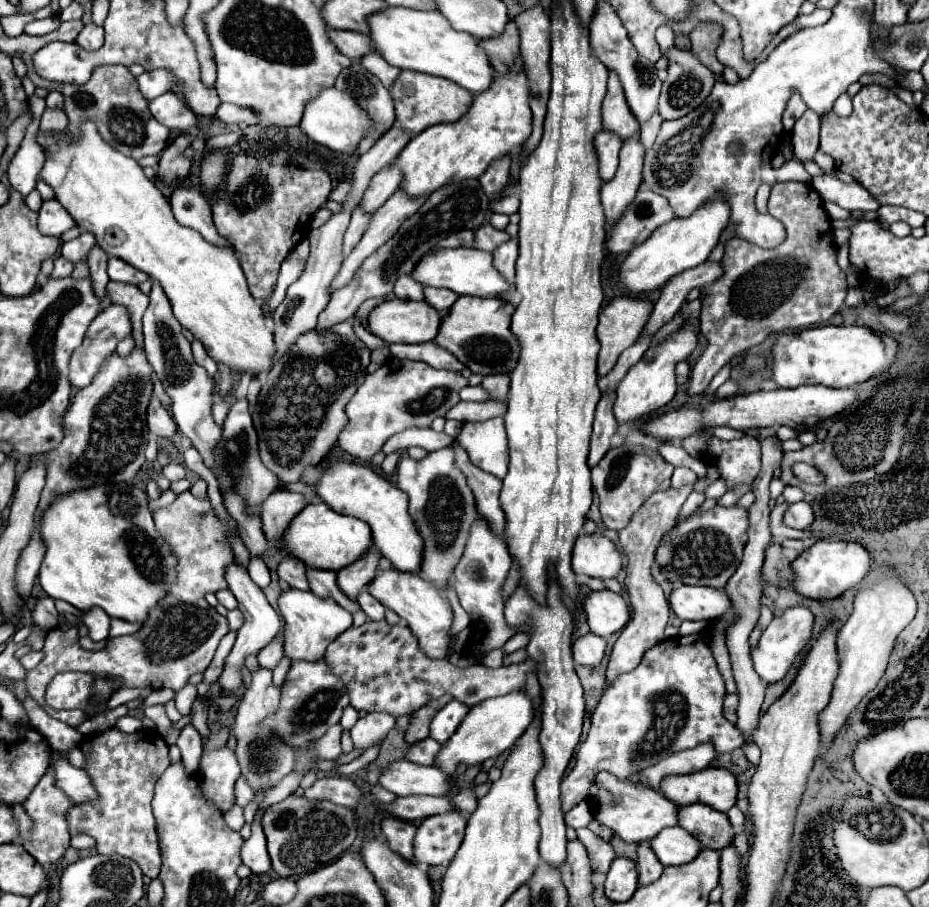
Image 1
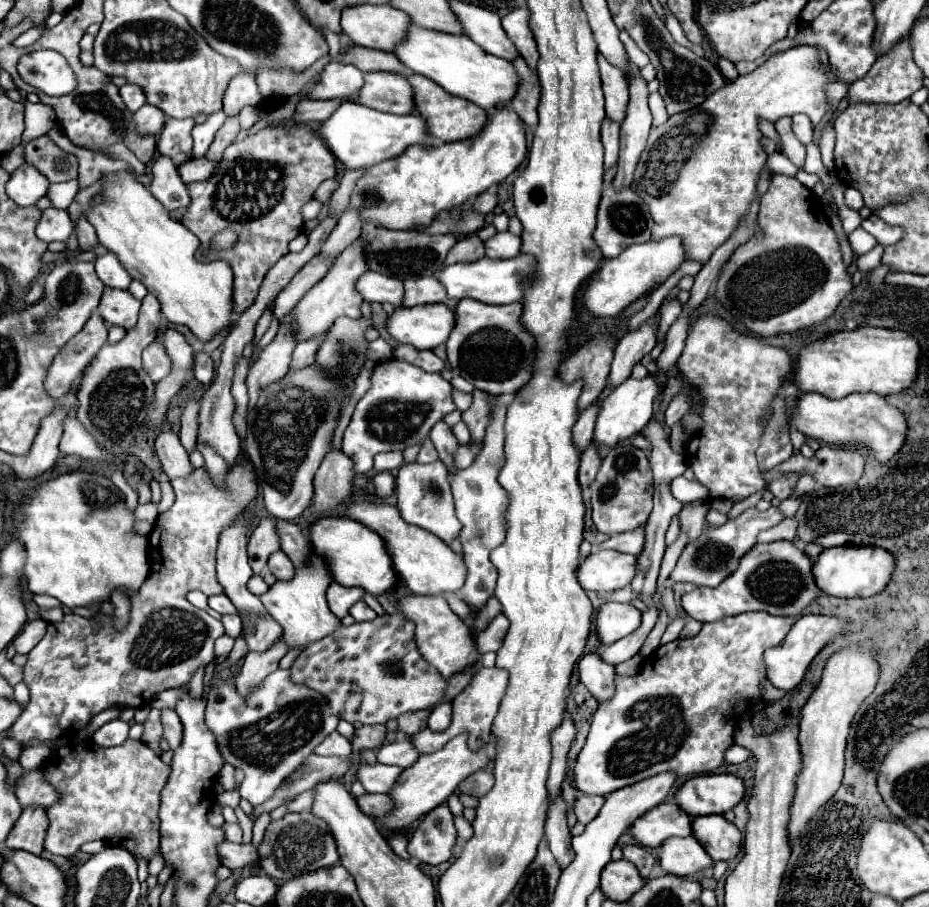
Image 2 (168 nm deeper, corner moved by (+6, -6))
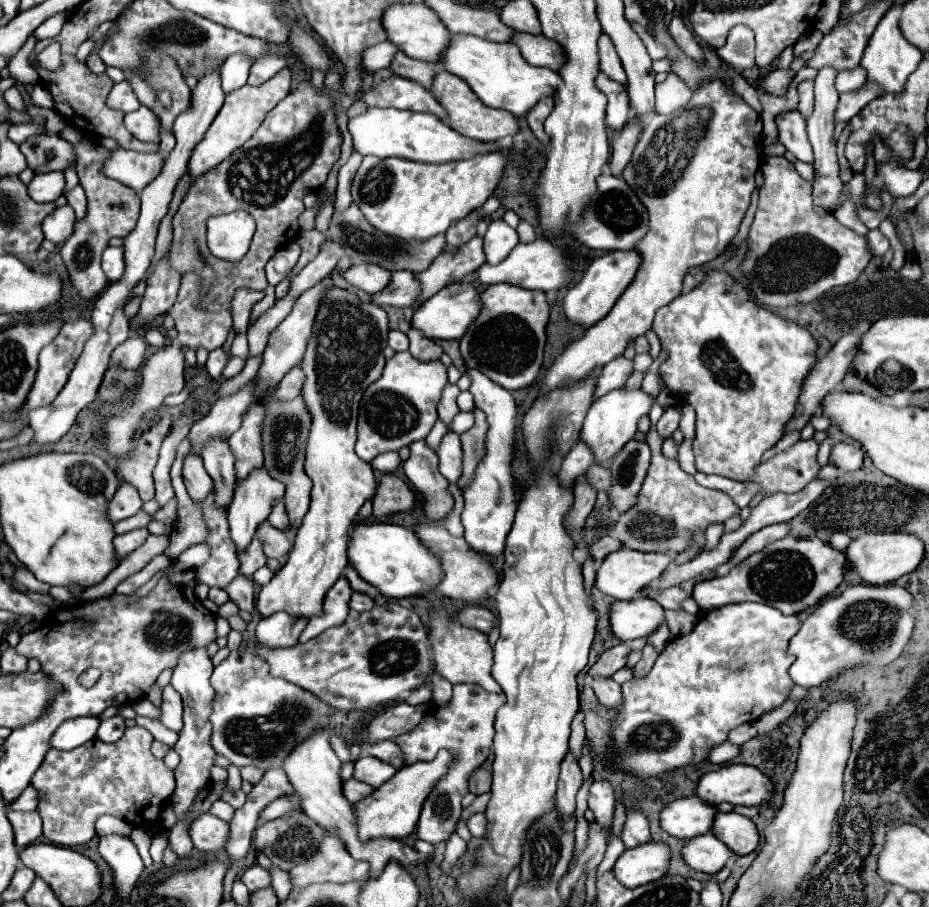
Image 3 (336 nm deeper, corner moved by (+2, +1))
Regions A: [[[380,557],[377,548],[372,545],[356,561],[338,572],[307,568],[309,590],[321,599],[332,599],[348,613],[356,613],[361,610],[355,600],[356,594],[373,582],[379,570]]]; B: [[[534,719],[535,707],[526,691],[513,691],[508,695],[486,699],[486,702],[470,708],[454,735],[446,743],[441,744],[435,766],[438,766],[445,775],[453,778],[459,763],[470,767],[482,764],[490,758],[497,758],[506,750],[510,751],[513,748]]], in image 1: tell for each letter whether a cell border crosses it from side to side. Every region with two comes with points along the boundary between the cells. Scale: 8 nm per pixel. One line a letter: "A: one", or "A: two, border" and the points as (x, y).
A: two, border (337, 572), (337, 586), (354, 599)
B: one

